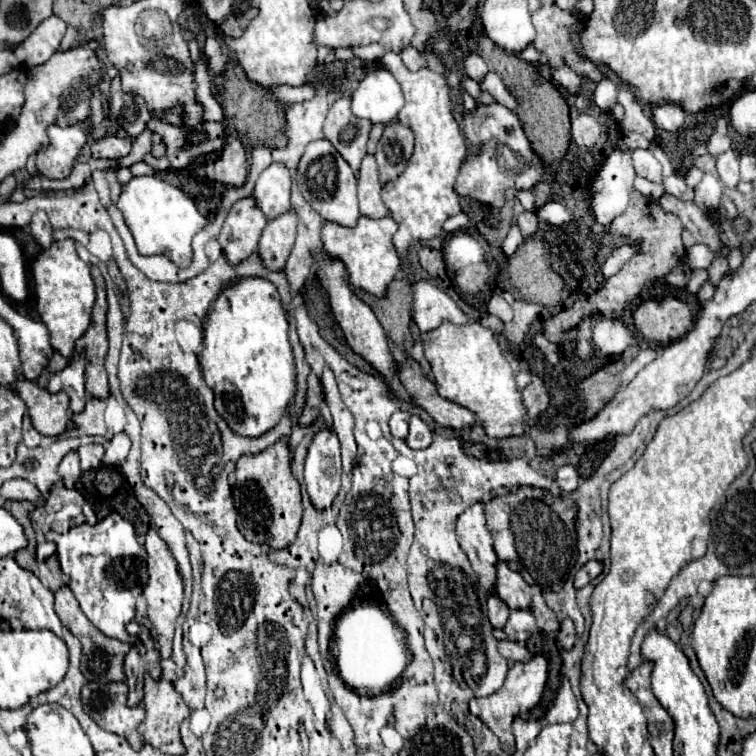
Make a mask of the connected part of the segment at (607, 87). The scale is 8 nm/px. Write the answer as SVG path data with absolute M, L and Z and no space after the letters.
M604 79L598 83L596 91L594 91L594 103L602 109L602 111L610 111L618 99L616 99L616 85L610 79Z

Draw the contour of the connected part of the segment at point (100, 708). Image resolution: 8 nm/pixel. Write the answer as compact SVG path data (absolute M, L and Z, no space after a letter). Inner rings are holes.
M92 681L82 689L84 711L102 729L126 737L130 747L138 751L144 745L144 739L138 733L138 725L144 719L144 707L142 705L128 707L126 697L128 695L124 683L100 685Z

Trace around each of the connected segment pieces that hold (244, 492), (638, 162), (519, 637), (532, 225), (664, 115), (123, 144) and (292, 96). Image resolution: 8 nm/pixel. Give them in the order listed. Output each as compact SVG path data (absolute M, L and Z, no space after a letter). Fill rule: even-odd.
M286 439L260 455L244 455L236 463L236 483L232 489L238 511L238 529L252 543L266 543L272 549L288 547L302 521L300 485L290 471L290 451Z
M636 149L632 153L632 159L634 159L634 169L638 175L642 175L650 181L656 181L656 183L664 183L662 165L658 163L658 159L648 149Z
M514 609L504 625L504 633L510 641L526 641L536 631L536 619L530 609Z
M524 211L520 217L518 217L518 229L522 233L522 237L530 237L538 231L538 219L536 219L536 213L530 213L530 211Z
M652 105L656 119L664 119L664 131L678 131L684 123L684 111L676 105Z
M116 136L104 137L94 141L92 143L92 153L94 157L106 157L106 159L112 159L112 157L124 157L130 153L130 139L120 138Z
M272 85L270 87L274 91L274 95L284 101L284 103L300 103L300 101L308 101L316 95L316 89L310 85L302 85L302 87L290 87L290 85Z

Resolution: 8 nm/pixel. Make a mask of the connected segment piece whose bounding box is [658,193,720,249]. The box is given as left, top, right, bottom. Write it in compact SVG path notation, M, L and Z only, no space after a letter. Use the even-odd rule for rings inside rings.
M664 193L660 199L658 199L660 207L668 213L674 213L680 217L680 221L684 223L684 227L696 237L698 243L704 243L712 249L718 249L720 247L720 237L716 233L716 229L712 227L712 223L708 221L708 217L704 215L702 209L696 207L694 201L682 201L670 193Z

